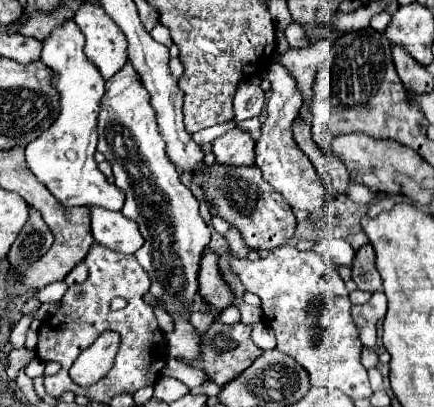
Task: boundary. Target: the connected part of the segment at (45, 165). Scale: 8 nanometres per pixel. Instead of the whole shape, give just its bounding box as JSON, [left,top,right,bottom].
[25,18,125,212]

